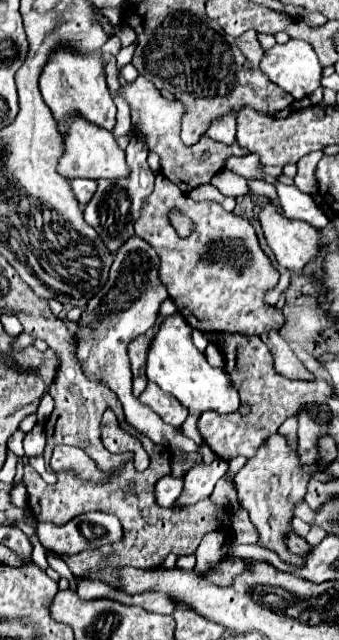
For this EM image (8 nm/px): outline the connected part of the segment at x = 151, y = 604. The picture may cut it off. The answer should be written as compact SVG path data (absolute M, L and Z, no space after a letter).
M115 590L113 600L127 604L127 606L141 606L149 612L161 612L161 614L173 614L173 610L175 610L175 602L169 600L165 594L159 594L159 592L145 592L145 594L129 596L125 592Z

